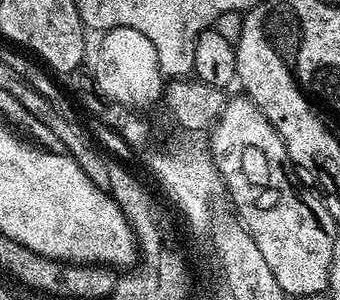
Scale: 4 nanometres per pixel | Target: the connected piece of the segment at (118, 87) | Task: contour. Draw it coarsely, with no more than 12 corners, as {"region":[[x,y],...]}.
{"region":[[133,27],[101,35],[95,87],[131,110],[163,97],[157,48]]}

